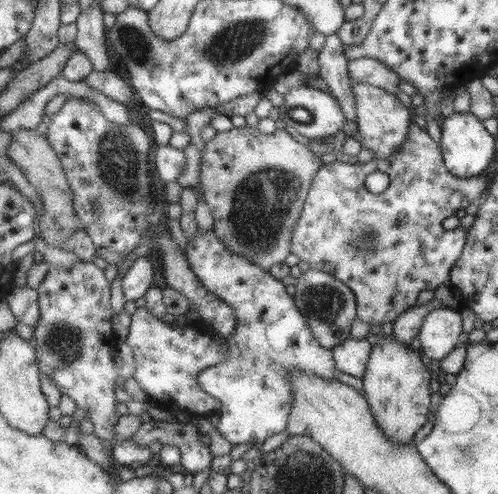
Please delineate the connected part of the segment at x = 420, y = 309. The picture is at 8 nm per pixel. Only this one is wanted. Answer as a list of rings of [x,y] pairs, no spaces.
[[[430,299],[428,303],[414,303],[410,309],[406,309],[404,313],[396,317],[392,322],[392,333],[396,341],[400,343],[410,344],[412,339],[419,334],[421,322],[424,317],[434,308],[444,307],[440,300]]]

